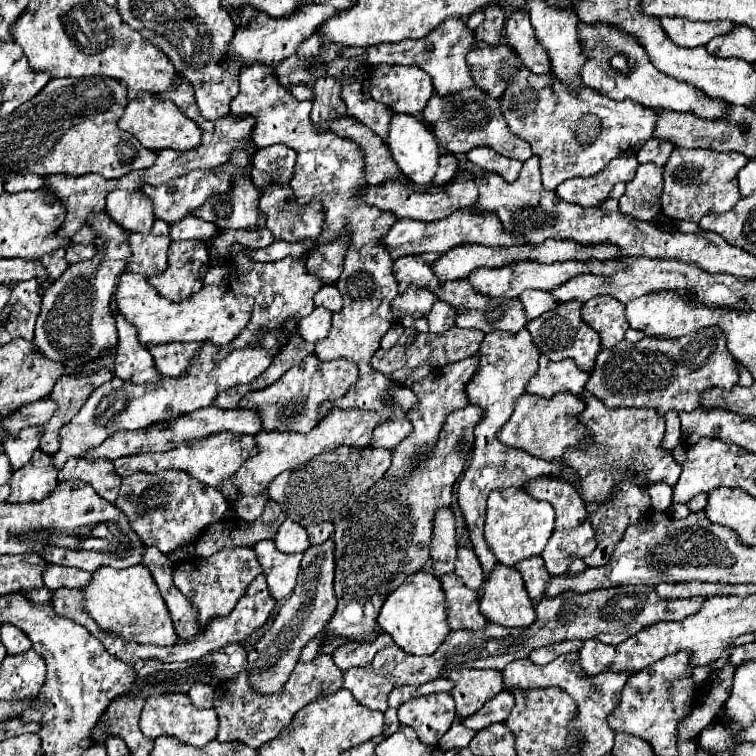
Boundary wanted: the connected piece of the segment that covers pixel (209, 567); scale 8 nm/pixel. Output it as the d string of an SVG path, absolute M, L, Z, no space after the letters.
M248 546L222 548L210 558L188 558L174 566L174 584L176 588L198 606L200 622L206 626L212 616L228 616L228 610L233 610L238 600L244 595L248 584L262 572L256 552Z

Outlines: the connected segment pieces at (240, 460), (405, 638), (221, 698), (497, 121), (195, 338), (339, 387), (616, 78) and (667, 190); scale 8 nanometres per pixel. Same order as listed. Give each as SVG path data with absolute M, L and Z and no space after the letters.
M214 434L208 438L200 438L200 440L192 440L192 442L184 442L174 450L168 452L160 452L160 454L136 454L136 456L126 456L126 458L118 458L114 462L114 470L120 478L126 478L134 472L160 472L164 468L178 468L184 470L188 474L192 474L194 478L198 478L200 482L204 482L210 488L216 488L218 492L222 492L222 496L226 500L236 500L238 498L238 490L232 484L232 476L240 470L240 466L250 460L252 456L256 456L256 440L254 436L240 436L240 434Z
M416 572L408 576L406 582L394 592L390 592L384 600L378 624L408 654L430 656L432 652L436 652L450 632L446 620L446 596L440 586L440 580L436 580L436 576L430 572Z
M318 654L310 662L298 662L292 670L288 682L276 694L258 694L250 680L248 672L240 672L232 676L232 680L222 680L214 688L214 712L218 716L218 740L220 742L242 742L250 748L260 748L268 740L276 738L288 724L292 716L320 696L328 696L342 688L342 670L336 668L330 654Z
M476 86L464 92L456 92L456 96L440 96L434 92L432 100L428 100L424 108L424 120L432 126L432 132L436 134L440 146L452 154L466 154L476 146L488 146L506 158L522 162L532 156L532 148L528 148L528 142L510 132L500 112L500 102L496 98L490 98L486 92L480 92L480 88Z
M124 272L118 280L116 292L120 292L120 314L138 328L140 342L148 344L166 344L166 342L204 342L212 340L214 344L228 344L242 332L252 314L250 296L236 296L228 284L204 286L200 292L172 302L166 300L146 282L144 274Z
M310 354L304 358L304 362L300 362L300 366L290 368L276 384L264 390L254 390L248 396L244 396L244 400L240 400L240 408L256 410L260 414L264 432L278 430L278 432L306 434L320 422L318 414L320 404L342 398L350 390L350 386L356 384L356 380L358 380L358 368L352 360L340 358L332 362L322 362L318 356Z
M580 22L578 28L588 62L584 64L582 70L582 80L586 86L598 90L600 94L612 98L612 100L636 100L648 108L664 108L664 110L674 110L674 112L690 112L698 118L706 120L724 120L726 118L726 108L728 102L724 100L712 100L704 96L698 88L692 88L690 84L678 82L662 72L658 72L652 62L648 60L648 54L644 48L632 38L622 34L618 28L608 26L608 24L584 24Z
M674 148L666 166L664 166L664 194L662 194L662 212L668 218L694 220L700 222L706 214L724 214L734 208L742 198L738 192L736 174L744 168L748 158L736 152L714 152L714 150L690 150Z

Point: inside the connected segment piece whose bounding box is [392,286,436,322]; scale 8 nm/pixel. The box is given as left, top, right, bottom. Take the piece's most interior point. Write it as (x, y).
(412, 300)

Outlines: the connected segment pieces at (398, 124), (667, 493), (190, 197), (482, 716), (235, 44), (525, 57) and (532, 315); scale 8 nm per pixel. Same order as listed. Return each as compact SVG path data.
M394 114L390 122L390 136L388 136L388 148L398 164L398 168L410 178L414 184L432 184L434 174L438 168L438 158L440 158L440 148L434 138L434 134L428 130L424 122L420 122L414 116L408 114Z
M664 482L648 486L651 506L654 510L665 512L672 505L672 487Z
M240 148L240 150L232 152L230 162L226 162L214 170L192 170L192 172L188 172L176 180L170 180L162 186L144 186L142 190L150 196L156 216L168 224L174 224L174 222L180 222L182 218L186 218L188 210L200 208L204 204L204 200L208 200L208 196L228 192L232 186L232 180L240 174L250 174L250 170L252 170L252 158Z
M502 690L500 696L494 696L492 700L488 700L482 710L478 710L476 714L462 718L462 724L472 728L472 730L484 730L488 728L488 724L494 722L504 722L510 716L510 710L514 706L514 696L508 690Z
M300 4L300 8L290 18L272 18L272 16L260 12L260 14L256 14L256 20L252 20L252 24L248 24L248 28L238 28L236 30L234 40L228 48L230 56L240 58L242 64L252 64L252 62L260 60L260 62L266 62L270 66L278 66L284 58L288 58L290 54L296 52L296 44L300 44L300 40L306 40L308 36L312 36L316 32L316 28L320 24L324 24L324 20L328 20L328 16L336 16L336 12L340 12L340 10L334 10L334 8L328 8L328 6L322 6L322 4Z
M518 10L514 12L506 22L506 42L518 52L520 60L530 68L532 72L544 74L550 72L550 56L540 48L540 42L536 40L534 28L530 24L528 12Z
M528 290L528 292L522 292L520 302L522 302L524 308L526 308L528 320L536 320L536 318L542 316L544 312L556 308L556 304L558 304L558 300L552 298L552 296L550 296L548 292L544 292L544 290Z

